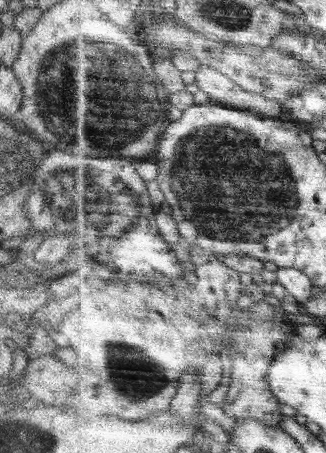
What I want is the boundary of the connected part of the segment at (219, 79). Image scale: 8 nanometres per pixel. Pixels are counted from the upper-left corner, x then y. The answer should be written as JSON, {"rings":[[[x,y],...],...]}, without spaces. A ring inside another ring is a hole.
{"rings":[[[203,64],[202,69],[197,71],[197,83],[199,89],[209,94],[210,99],[214,99],[216,104],[260,111],[275,118],[284,111],[284,104],[244,89],[228,75],[210,65]]]}

